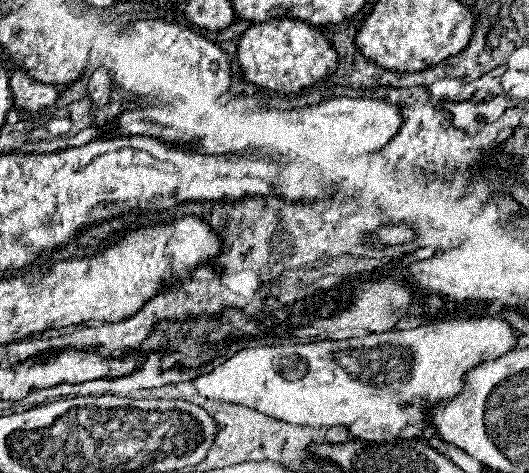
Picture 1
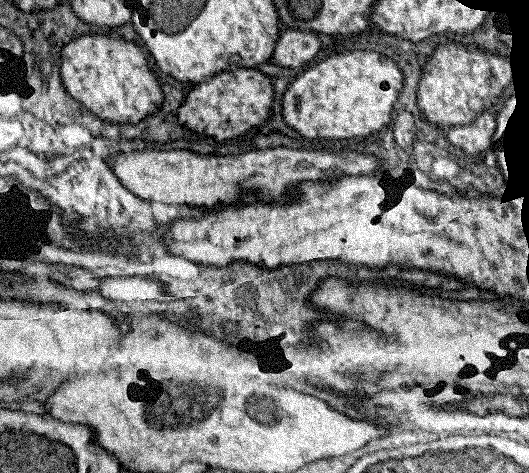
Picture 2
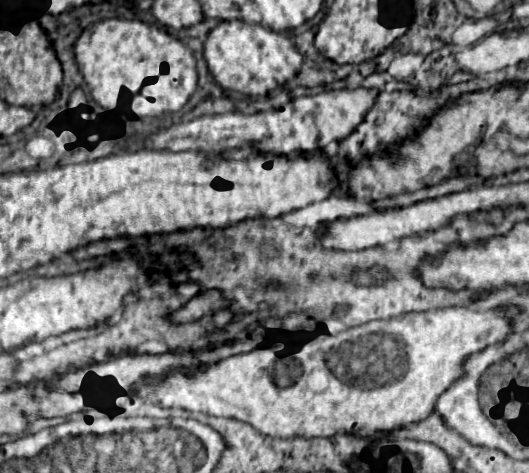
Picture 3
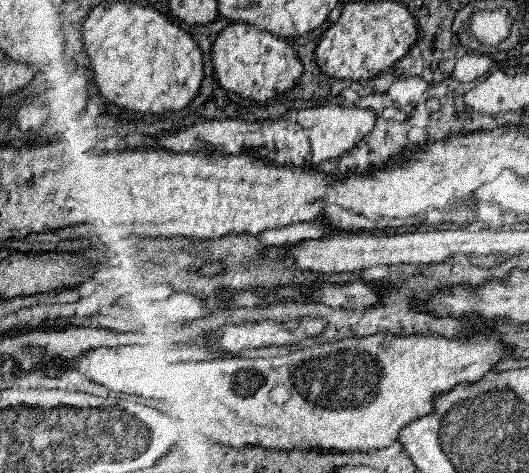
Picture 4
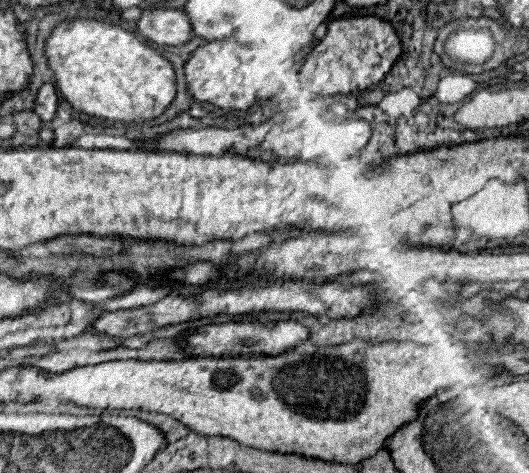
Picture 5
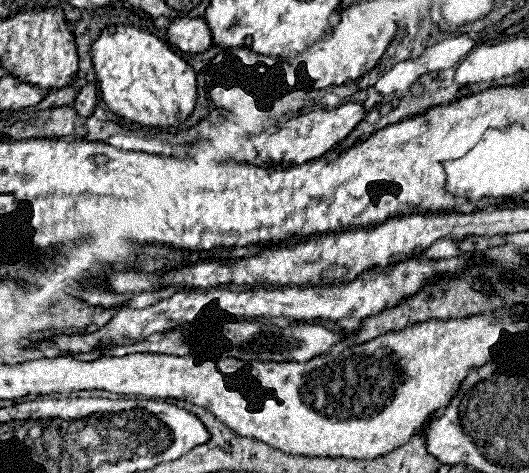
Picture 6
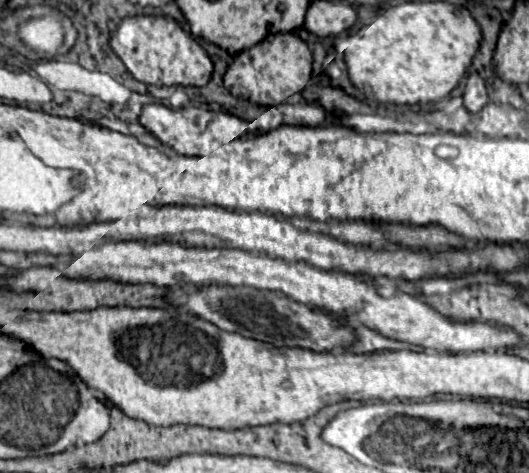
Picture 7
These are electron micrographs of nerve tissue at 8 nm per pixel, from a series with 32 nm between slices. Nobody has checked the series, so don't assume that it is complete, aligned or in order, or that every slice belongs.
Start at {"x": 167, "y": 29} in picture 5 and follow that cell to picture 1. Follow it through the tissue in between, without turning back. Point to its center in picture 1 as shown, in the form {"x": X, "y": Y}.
{"x": 210, "y": 11}

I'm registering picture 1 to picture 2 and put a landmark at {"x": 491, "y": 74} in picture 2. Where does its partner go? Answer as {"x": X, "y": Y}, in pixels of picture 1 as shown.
{"x": 17, "y": 32}

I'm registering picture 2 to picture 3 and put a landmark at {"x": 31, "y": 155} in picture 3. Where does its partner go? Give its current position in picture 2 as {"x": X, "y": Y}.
{"x": 454, "y": 174}

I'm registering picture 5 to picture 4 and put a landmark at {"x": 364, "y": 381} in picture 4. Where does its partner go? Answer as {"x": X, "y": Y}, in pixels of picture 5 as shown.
{"x": 344, "y": 391}

